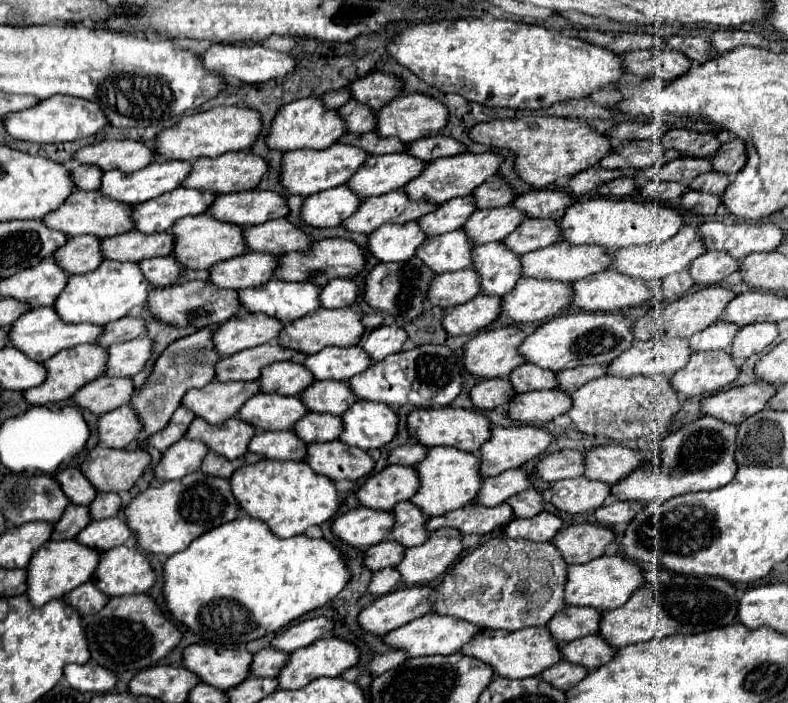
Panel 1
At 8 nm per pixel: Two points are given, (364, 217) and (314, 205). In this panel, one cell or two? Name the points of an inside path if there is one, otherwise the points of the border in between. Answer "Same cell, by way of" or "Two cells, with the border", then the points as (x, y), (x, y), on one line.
Two cells, with the border (341, 226), (342, 221), (345, 221), (348, 217), (350, 217), (350, 215), (353, 215), (358, 210), (361, 200)

